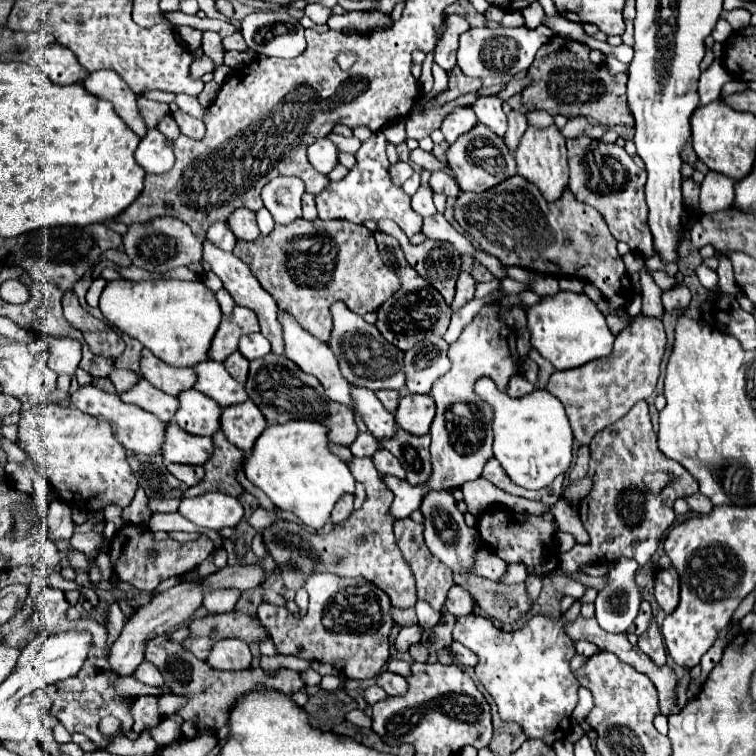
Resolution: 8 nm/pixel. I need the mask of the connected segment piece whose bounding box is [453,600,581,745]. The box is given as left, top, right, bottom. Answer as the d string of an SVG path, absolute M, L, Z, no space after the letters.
M576 600L573 607L557 619L535 615L515 633L499 631L489 619L473 613L457 617L453 629L453 641L459 641L479 655L479 681L495 699L501 719L519 723L529 739L543 739L547 745L567 737L571 713L579 701L579 683L569 667L575 647L565 633L565 623L573 621L580 609L581 602Z

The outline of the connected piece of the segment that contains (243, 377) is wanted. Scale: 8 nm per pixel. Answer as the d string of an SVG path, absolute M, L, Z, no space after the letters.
M237 351L233 355L229 355L229 359L223 363L225 369L229 371L229 375L239 381L239 383L245 383L247 381L247 373L249 373L249 361Z

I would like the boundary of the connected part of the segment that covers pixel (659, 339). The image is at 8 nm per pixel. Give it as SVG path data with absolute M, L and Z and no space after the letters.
M639 315L633 319L631 327L617 335L611 355L589 361L577 369L553 371L547 383L547 391L565 405L573 437L579 445L589 445L595 433L617 423L637 401L645 401L651 397L661 373L663 353L663 323L659 319L649 321L647 317Z

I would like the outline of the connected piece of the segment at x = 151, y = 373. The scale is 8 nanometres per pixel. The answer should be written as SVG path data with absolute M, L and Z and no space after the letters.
M143 349L143 357L141 357L141 371L143 377L157 389L179 397L179 393L183 393L185 389L193 389L195 381L197 381L197 373L195 369L177 369L171 367L163 361L159 361L153 353L149 353L147 349Z

